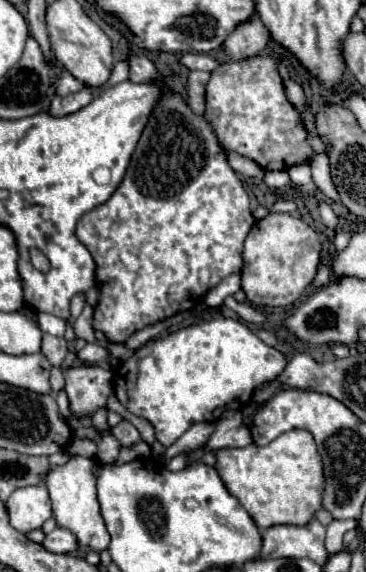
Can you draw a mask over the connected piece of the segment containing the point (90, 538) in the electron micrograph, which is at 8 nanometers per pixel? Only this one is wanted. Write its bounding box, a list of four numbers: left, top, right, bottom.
[46,456,110,552]

